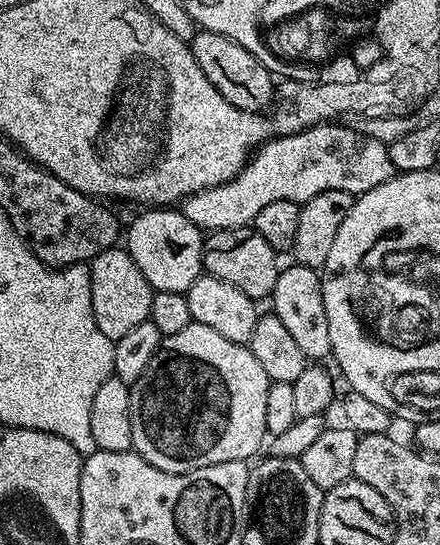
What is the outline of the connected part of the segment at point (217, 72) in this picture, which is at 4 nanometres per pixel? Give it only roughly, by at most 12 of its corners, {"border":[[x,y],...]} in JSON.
{"border":[[203,28],[188,44],[208,83],[249,113],[276,78],[240,43]]}

